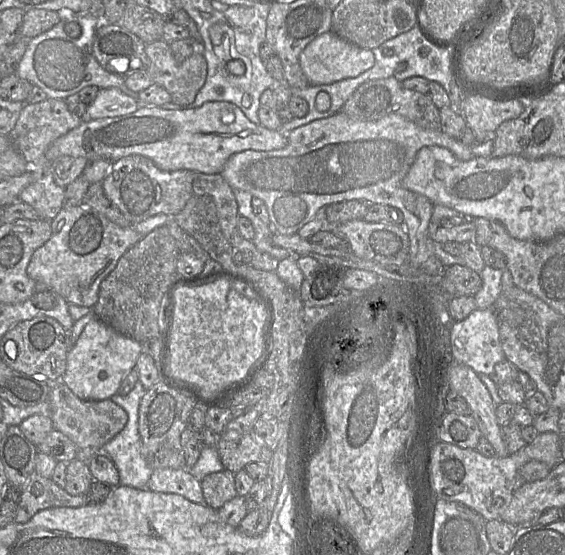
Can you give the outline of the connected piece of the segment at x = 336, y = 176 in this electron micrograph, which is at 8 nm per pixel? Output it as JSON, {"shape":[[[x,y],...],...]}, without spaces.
{"shape":[[[342,112],[314,120],[287,134],[287,145],[280,150],[245,150],[232,155],[220,174],[233,190],[246,191],[265,203],[273,234],[296,234],[299,229],[314,218],[320,208],[349,200],[361,200],[368,204],[384,204],[399,209],[404,216],[405,227],[410,240],[409,263],[419,267],[433,253],[434,241],[429,236],[429,224],[434,204],[425,196],[407,190],[402,180],[413,164],[417,153],[424,147],[440,146],[448,149],[461,160],[473,158],[471,148],[453,139],[440,129],[426,129],[399,114],[387,114],[378,119],[358,120]]]}

